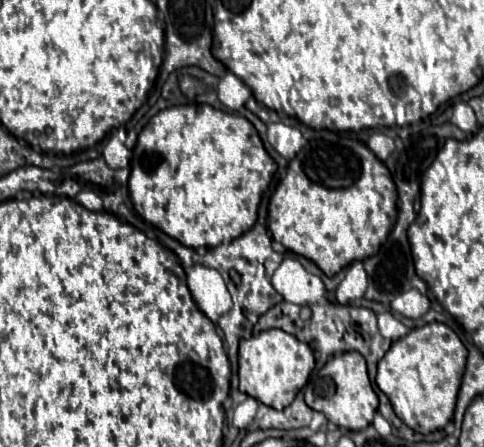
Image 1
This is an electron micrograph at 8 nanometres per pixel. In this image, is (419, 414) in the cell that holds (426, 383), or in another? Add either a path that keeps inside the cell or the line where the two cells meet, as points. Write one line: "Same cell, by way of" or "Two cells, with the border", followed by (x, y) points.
Same cell, by way of (429, 402)

